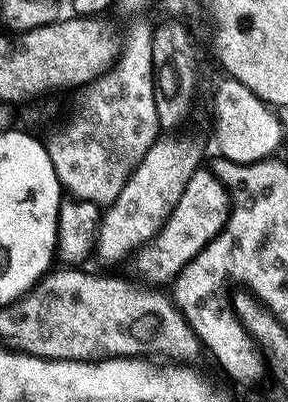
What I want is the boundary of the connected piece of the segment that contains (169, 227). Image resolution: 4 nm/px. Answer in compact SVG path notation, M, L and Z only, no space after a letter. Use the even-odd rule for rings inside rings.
M199 168L193 179L189 179L185 195L181 195L177 207L173 207L169 219L149 243L156 279L167 283L174 282L178 273L223 230L223 224L230 212L231 199L227 188L219 182L210 168Z

